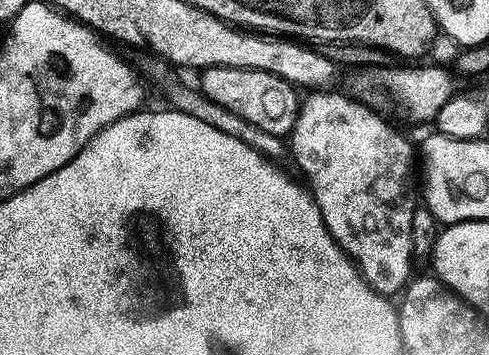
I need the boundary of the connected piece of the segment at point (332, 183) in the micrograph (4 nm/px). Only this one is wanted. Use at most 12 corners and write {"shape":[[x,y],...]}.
{"shape":[[313,91],[291,161],[375,291],[414,258],[415,145],[364,100]]}

